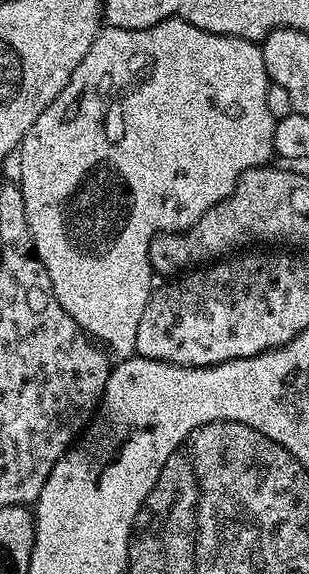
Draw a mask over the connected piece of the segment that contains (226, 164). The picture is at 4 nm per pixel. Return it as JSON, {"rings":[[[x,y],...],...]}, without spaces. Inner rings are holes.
{"rings":[[[176,18],[164,20],[150,28],[105,26],[98,32],[95,42],[91,42],[91,50],[87,50],[83,62],[75,66],[75,74],[71,74],[67,86],[63,86],[55,102],[51,102],[51,106],[47,106],[47,110],[43,110],[39,118],[35,118],[35,126],[31,126],[31,130],[27,130],[22,138],[19,149],[19,183],[23,190],[27,222],[33,235],[33,248],[47,270],[47,278],[51,278],[51,286],[55,290],[55,298],[59,298],[59,306],[63,306],[63,310],[71,314],[82,332],[104,345],[114,357],[117,355],[117,358],[129,358],[137,351],[135,334],[139,330],[139,318],[143,318],[143,310],[151,295],[149,243],[153,238],[162,234],[184,233],[192,224],[199,222],[201,215],[211,210],[211,206],[223,202],[223,198],[232,194],[244,172],[268,165],[272,161],[269,159],[274,159],[273,135],[277,121],[274,120],[271,110],[267,110],[267,90],[270,83],[267,66],[263,66],[261,45],[252,40],[199,30],[199,26],[191,26],[191,22]]]}

